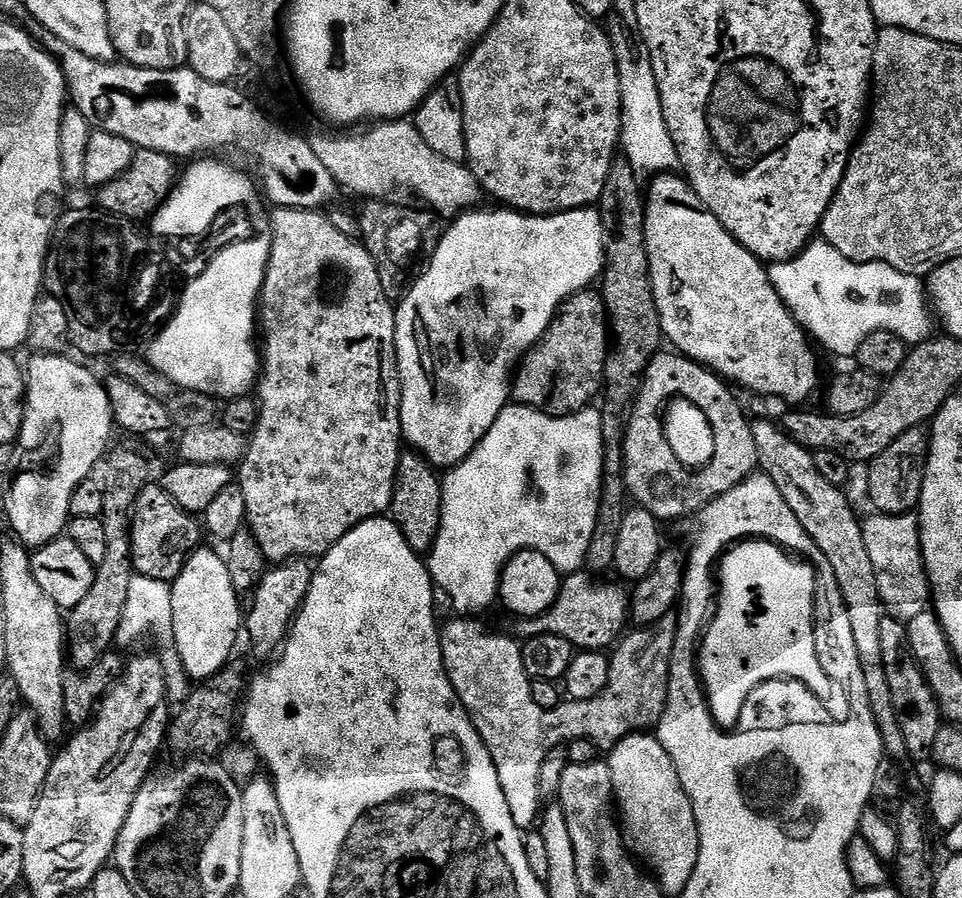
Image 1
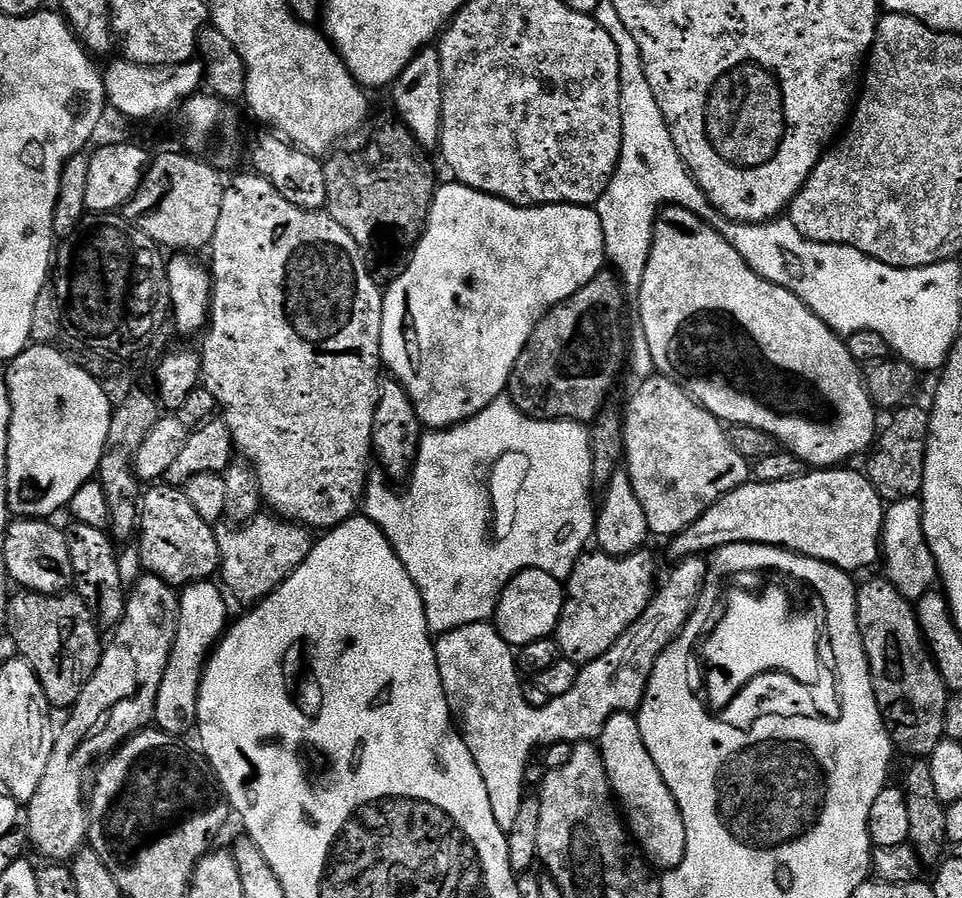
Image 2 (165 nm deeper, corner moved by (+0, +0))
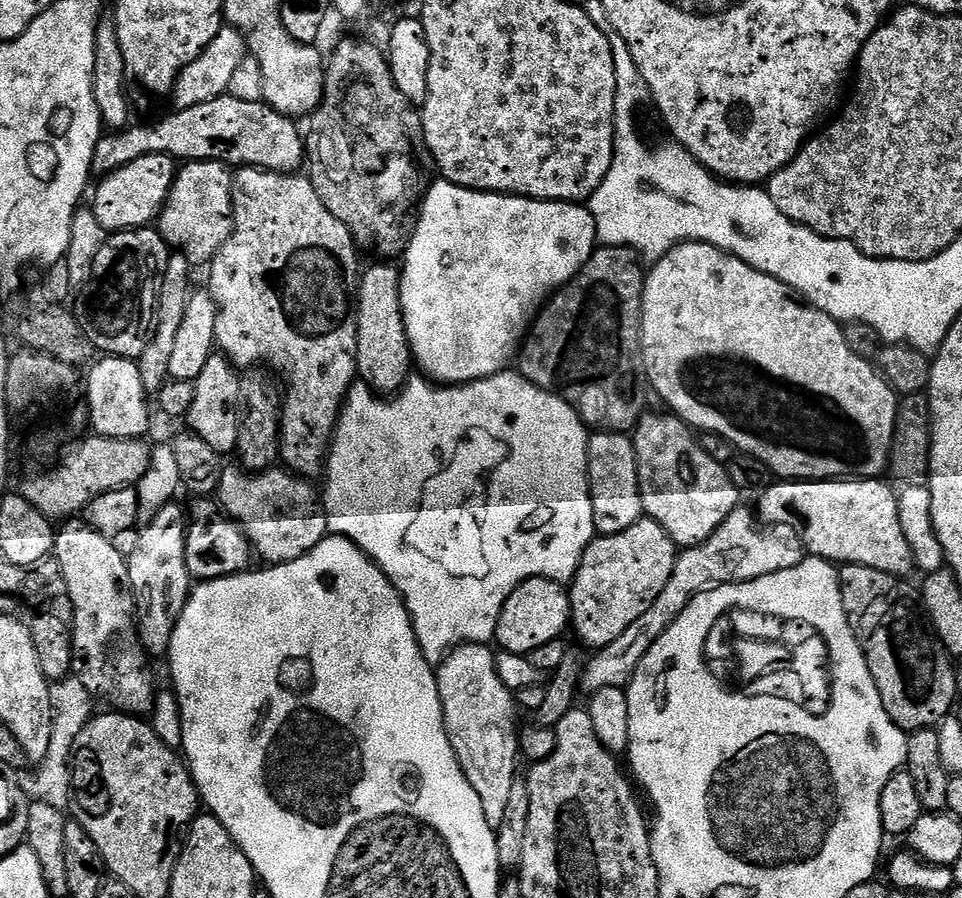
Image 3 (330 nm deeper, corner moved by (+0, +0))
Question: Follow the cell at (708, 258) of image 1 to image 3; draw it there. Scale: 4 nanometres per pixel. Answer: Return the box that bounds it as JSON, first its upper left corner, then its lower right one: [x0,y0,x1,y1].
[642,244,898,482]

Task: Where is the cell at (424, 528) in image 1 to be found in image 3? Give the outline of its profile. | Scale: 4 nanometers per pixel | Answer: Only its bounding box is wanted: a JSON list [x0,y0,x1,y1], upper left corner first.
[356,262,414,394]

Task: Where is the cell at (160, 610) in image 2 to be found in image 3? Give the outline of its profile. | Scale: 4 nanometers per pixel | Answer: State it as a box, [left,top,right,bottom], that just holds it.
[127,502,194,657]

